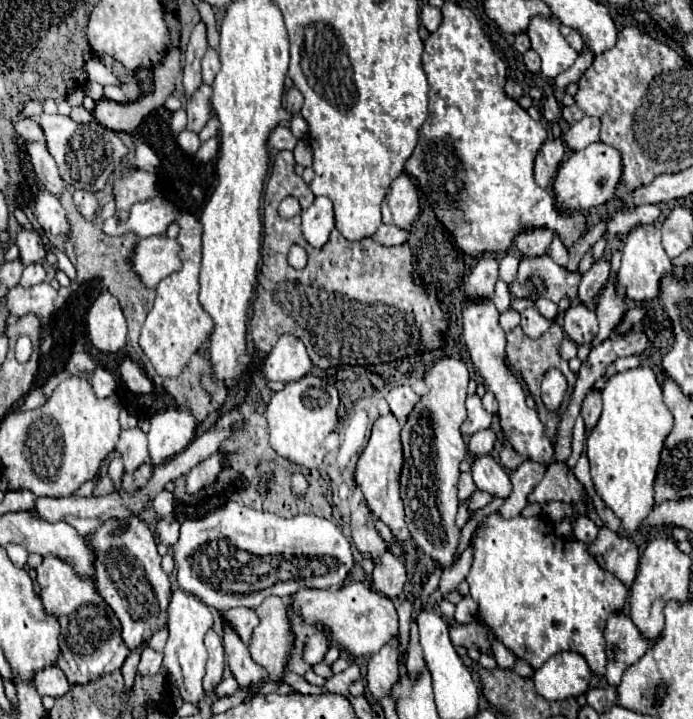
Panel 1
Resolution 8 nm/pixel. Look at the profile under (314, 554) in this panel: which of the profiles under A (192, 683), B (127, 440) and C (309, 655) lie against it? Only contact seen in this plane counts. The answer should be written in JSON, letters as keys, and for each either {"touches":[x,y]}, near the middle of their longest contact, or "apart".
{"A":{"touches":[194,596]},"B":"apart","C":"apart"}

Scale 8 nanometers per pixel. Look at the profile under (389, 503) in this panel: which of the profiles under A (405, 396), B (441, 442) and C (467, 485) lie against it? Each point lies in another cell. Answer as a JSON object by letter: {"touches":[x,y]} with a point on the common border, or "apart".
{"A":{"touches":[396,418]},"B":{"touches":[399,484]},"C":"apart"}

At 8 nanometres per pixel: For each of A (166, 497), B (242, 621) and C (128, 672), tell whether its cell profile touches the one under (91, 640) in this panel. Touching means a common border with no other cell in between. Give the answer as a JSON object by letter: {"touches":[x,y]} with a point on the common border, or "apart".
{"A":"apart","B":"apart","C":{"touches":[125,659]}}

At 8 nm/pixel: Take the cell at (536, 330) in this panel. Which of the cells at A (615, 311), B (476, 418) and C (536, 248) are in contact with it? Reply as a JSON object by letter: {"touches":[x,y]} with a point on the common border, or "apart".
{"A":"apart","B":"apart","C":"apart"}

